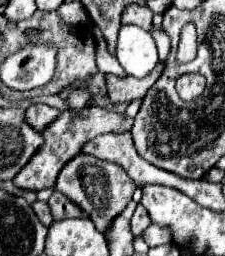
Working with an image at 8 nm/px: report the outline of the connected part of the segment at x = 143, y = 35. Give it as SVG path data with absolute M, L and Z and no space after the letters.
M121 26L115 56L123 70L135 78L145 78L159 62L153 36L139 26Z

